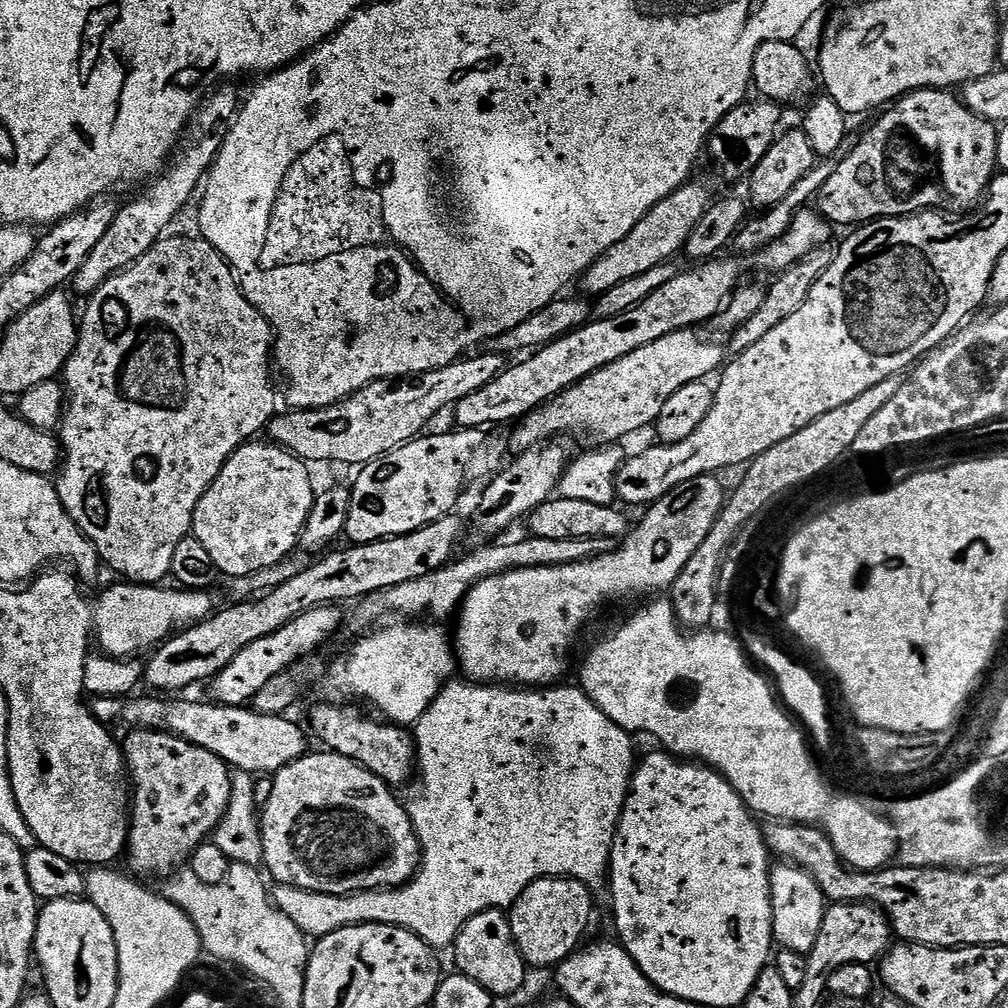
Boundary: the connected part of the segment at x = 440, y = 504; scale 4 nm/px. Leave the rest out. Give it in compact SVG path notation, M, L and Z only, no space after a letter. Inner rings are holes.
M478 428L451 431L444 432L441 436L421 434L409 444L370 461L357 471L360 473L356 476L356 484L351 485L350 514L344 527L347 539L350 538L352 544L369 544L391 536L410 534L438 518L449 515L464 492L464 483L468 480L472 460L480 460L480 468L488 472L487 474L495 473L501 467L500 459L504 456L504 444L498 437L488 436L492 434Z

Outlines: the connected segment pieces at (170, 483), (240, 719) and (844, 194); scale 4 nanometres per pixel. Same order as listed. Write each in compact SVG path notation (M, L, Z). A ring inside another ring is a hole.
M169 235L167 238L157 240L156 245L154 245L151 250L146 254L142 254L142 258L138 258L130 265L130 267L124 269L124 271L111 276L98 291L93 292L91 296L87 297L86 304L88 304L88 309L85 310L84 316L82 312L82 319L78 324L76 349L70 354L70 358L66 362L62 373L62 383L67 396L64 419L58 429L58 439L62 445L64 453L62 456L62 463L58 469L58 475L54 480L58 494L60 495L60 501L62 502L64 509L70 514L70 518L74 521L77 528L79 528L80 531L83 532L84 537L92 543L93 548L96 549L96 555L100 557L101 561L103 561L107 567L109 564L109 566L120 575L117 577L123 578L125 581L134 584L159 585L161 582L169 579L172 571L172 563L174 562L174 550L178 550L178 542L185 540L191 533L192 515L198 506L198 502L202 498L202 494L206 494L206 490L212 485L214 478L218 478L218 474L222 470L224 463L226 463L226 461L228 461L228 459L230 459L243 444L247 444L253 438L259 437L256 435L258 435L259 432L263 433L265 429L267 429L269 422L271 422L273 416L277 415L278 412L278 407L276 408L276 392L272 389L272 372L268 369L268 360L270 364L270 361L274 356L274 333L272 327L268 324L268 319L266 319L265 316L262 315L262 313L258 311L246 297L244 297L244 292L240 289L236 274L232 271L232 267L228 265L227 260L224 259L224 255L222 255L209 240L197 238L195 235L193 235L194 237L171 236L172 235Z
M147 694L135 698L121 699L119 696L98 696L91 701L90 707L92 715L105 726L112 726L115 720L121 720L132 730L153 730L155 732L169 732L180 740L187 740L189 744L198 746L202 750L210 750L218 758L222 758L224 763L233 769L240 769L251 774L275 774L281 772L290 762L302 758L310 748L308 740L304 737L304 732L295 724L288 720L287 715L267 716L264 713L253 711L251 707L226 708L215 702L208 704L191 704L184 698L165 698L160 694Z
M920 88L885 107L875 117L877 120L869 126L868 133L852 149L848 148L843 153L844 161L841 159L837 163L834 174L826 178L816 193L814 204L820 215L833 226L859 226L873 220L882 220L885 216L912 216L916 212L933 210L945 214L971 213L985 199L988 186L998 172L998 128L993 121L970 111L959 95L952 95L956 94L938 88Z

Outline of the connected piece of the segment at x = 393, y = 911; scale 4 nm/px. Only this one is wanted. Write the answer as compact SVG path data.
M463 679L455 680L444 685L444 691L436 695L434 702L414 725L418 780L420 776L421 782L424 783L424 788L418 789L413 794L412 801L407 801L406 804L408 817L412 819L416 836L420 840L420 867L416 869L416 875L399 888L351 892L348 896L318 894L301 888L289 891L287 914L290 921L308 938L329 936L338 930L359 924L389 924L410 930L434 950L451 949L456 943L456 935L460 933L462 926L466 926L471 916L477 916L491 908L511 909L516 899L536 880L545 880L547 876L567 876L570 880L577 880L589 886L597 886L596 884L602 883L603 880L605 883L610 872L616 827L628 797L634 765L638 760L638 756L632 753L633 737L624 728L610 722L610 718L606 718L606 714L602 714L602 710L594 706L594 702L579 686L497 686L465 682Z

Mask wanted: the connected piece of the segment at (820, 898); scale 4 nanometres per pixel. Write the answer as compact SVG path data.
M787 862L777 865L769 871L773 941L785 951L807 955L818 940L826 901L816 880L803 868Z

